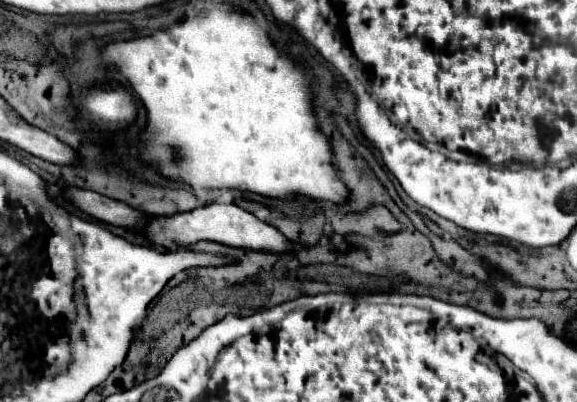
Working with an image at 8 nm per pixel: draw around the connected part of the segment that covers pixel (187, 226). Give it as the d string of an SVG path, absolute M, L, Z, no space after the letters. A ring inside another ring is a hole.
M209 204L203 208L195 208L191 212L173 214L165 218L153 218L145 226L145 234L161 244L161 246L187 246L197 240L211 240L235 248L249 248L249 250L263 250L273 254L287 254L287 250L295 250L295 244L287 240L275 226L265 224L263 220L255 218L251 212L235 206L235 204ZM151 224L151 226L149 226Z

